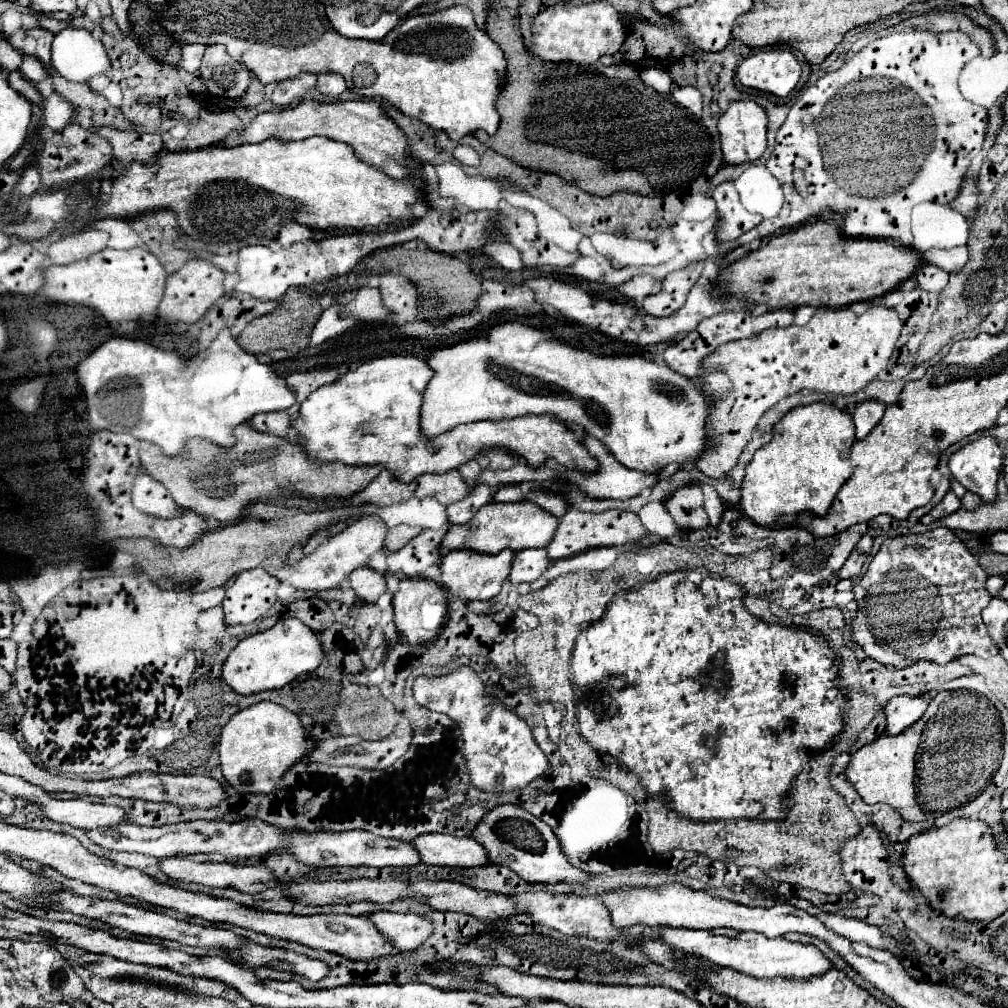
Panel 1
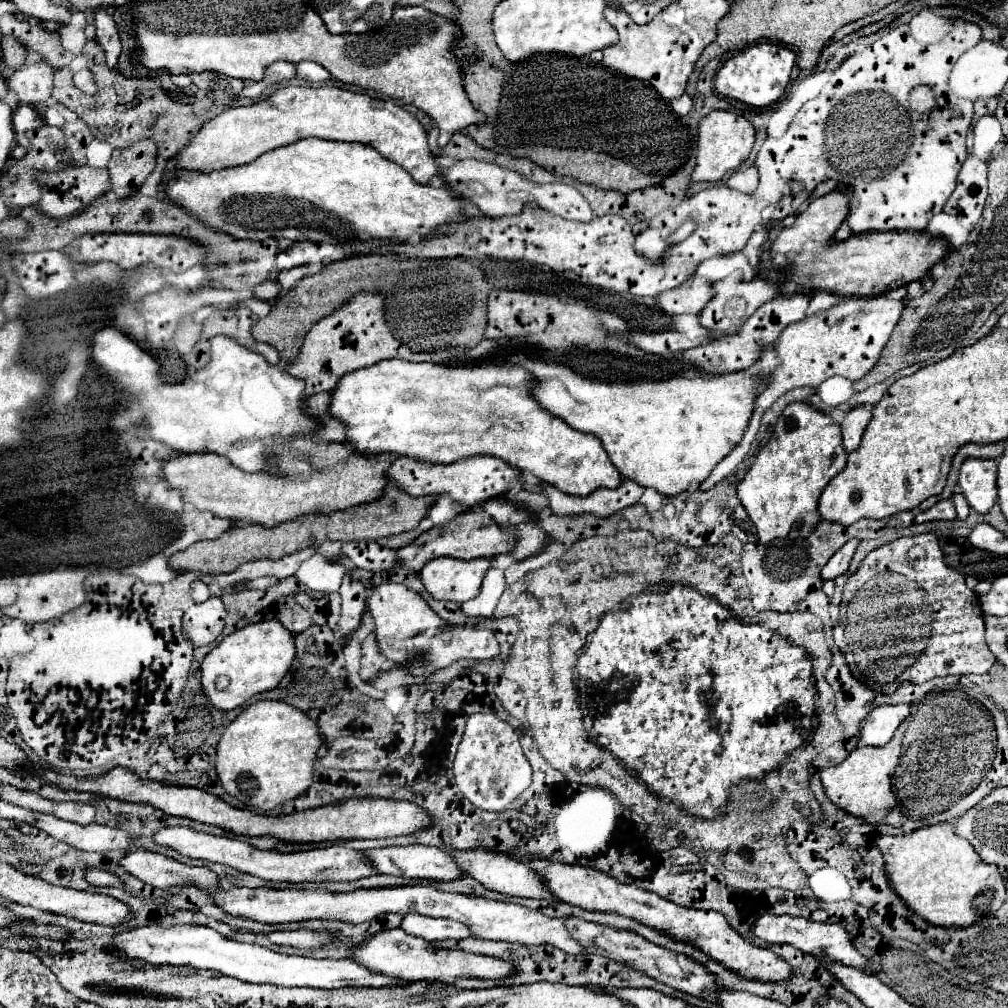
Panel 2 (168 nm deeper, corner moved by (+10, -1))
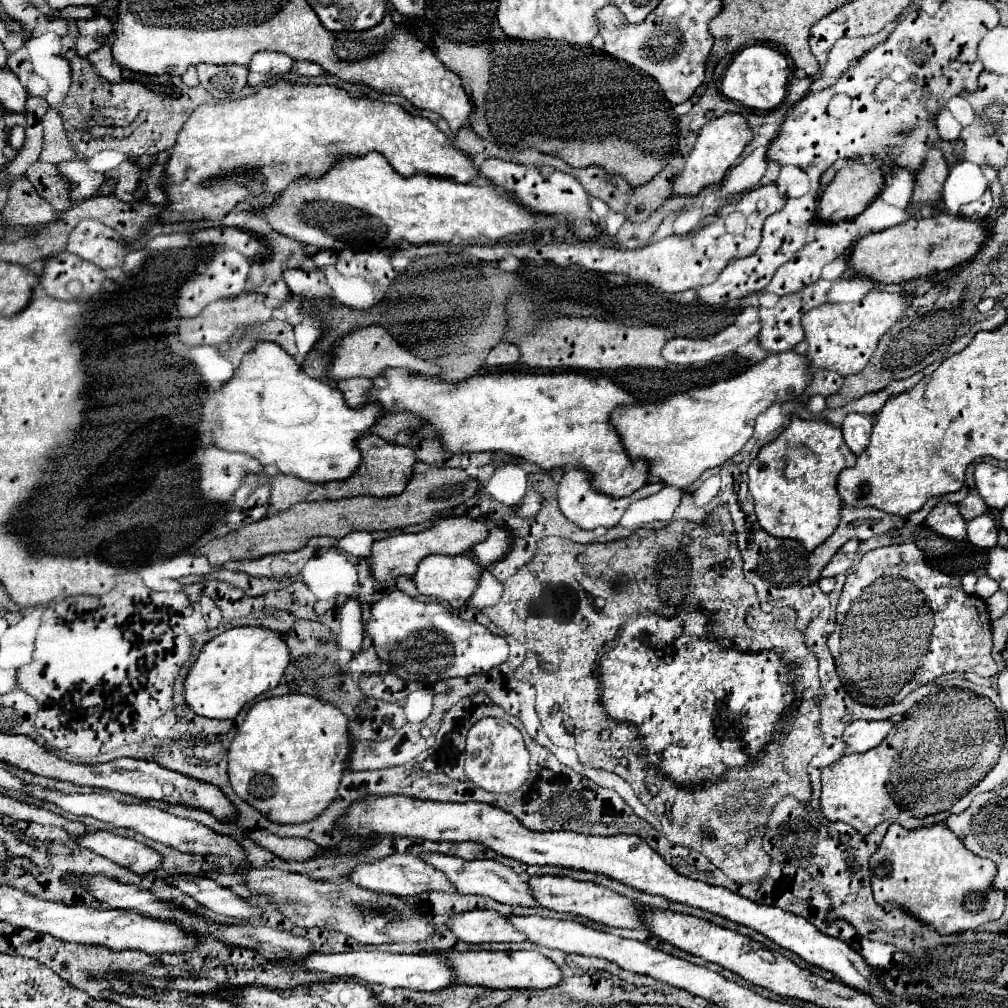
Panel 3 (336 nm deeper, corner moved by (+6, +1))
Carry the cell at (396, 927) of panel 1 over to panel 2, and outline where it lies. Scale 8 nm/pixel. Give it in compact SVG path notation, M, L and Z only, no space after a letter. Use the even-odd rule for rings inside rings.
M408 913L402 919L402 929L416 937L424 937L426 941L444 941L444 939L466 939L472 937L472 931L458 921L452 919L434 919L426 915Z

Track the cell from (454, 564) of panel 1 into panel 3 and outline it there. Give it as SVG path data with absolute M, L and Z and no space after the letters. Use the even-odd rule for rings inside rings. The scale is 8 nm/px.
M432 555L432 557L426 557L418 565L414 581L416 581L418 591L422 595L438 597L438 599L446 601L452 607L464 607L470 601L470 597L474 595L474 591L478 589L478 585L480 585L480 573L482 573L482 567L470 555L456 555L456 557Z

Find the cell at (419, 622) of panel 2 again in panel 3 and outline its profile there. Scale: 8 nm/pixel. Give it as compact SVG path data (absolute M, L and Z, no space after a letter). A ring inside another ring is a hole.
M392 589L386 593L380 601L372 603L372 615L366 623L366 631L374 641L376 653L382 661L390 665L390 671L406 681L422 681L422 683L434 683L440 679L450 679L450 677L468 677L474 673L484 673L490 671L492 667L498 667L508 659L508 641L502 635L496 635L488 631L480 623L470 623L462 621L458 615L450 613L444 605L440 603L422 603L400 589Z

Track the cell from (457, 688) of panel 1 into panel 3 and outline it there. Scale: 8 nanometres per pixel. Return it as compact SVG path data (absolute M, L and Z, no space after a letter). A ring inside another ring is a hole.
M484 717L476 721L466 737L466 777L490 793L514 793L518 791L530 773L530 753L524 745L522 733L508 721Z

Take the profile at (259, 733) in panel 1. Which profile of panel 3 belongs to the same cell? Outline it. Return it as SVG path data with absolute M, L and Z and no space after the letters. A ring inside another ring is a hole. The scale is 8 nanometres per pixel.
M310 695L270 697L254 703L246 713L244 723L238 727L228 749L228 777L236 795L268 819L280 823L302 823L320 815L320 811L336 797L348 753L348 719L334 705Z

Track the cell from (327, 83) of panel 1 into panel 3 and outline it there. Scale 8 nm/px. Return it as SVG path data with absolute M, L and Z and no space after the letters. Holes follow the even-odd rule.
M294 61L292 65L292 71L298 73L298 75L304 75L304 77L314 77L314 75L322 75L324 69L312 61Z

